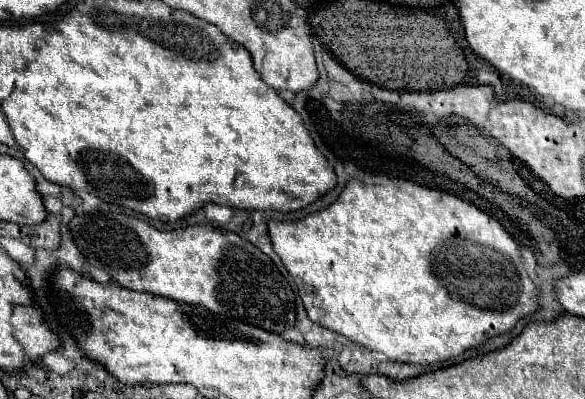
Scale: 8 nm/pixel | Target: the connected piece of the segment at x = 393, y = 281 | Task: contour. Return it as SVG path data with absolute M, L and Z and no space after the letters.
M370 175L366 179L362 179L362 177L352 179L344 187L338 201L332 203L330 207L326 207L318 213L312 213L306 219L300 219L296 223L270 221L268 231L272 237L274 251L280 255L280 259L284 261L284 265L292 273L292 277L314 287L314 309L306 309L308 317L370 351L384 353L392 361L434 365L438 361L452 359L468 349L480 347L490 337L510 331L518 323L518 319L522 319L524 315L532 315L540 309L540 295L538 295L540 289L526 273L526 267L524 267L522 255L520 255L520 245L494 217L486 215L478 207L474 207L450 193L444 193L438 189L428 189L428 187L422 187L422 185L404 181L404 179L390 179L390 177L382 177L382 175Z

